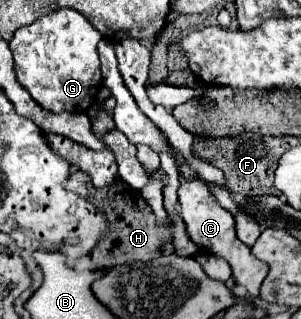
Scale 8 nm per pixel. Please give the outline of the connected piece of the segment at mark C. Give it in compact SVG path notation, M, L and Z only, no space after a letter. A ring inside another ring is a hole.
M180 164L180 188L178 188L178 202L180 202L180 216L186 224L186 232L190 240L200 248L208 250L206 254L214 254L216 258L222 258L230 264L232 268L232 278L236 284L244 286L252 298L258 298L260 286L268 274L268 266L264 266L258 258L252 256L250 248L236 238L236 228L234 228L234 218L230 212L226 212L216 198L208 192L206 184L196 180L194 172L190 172L184 164ZM212 250L212 252L210 252Z

